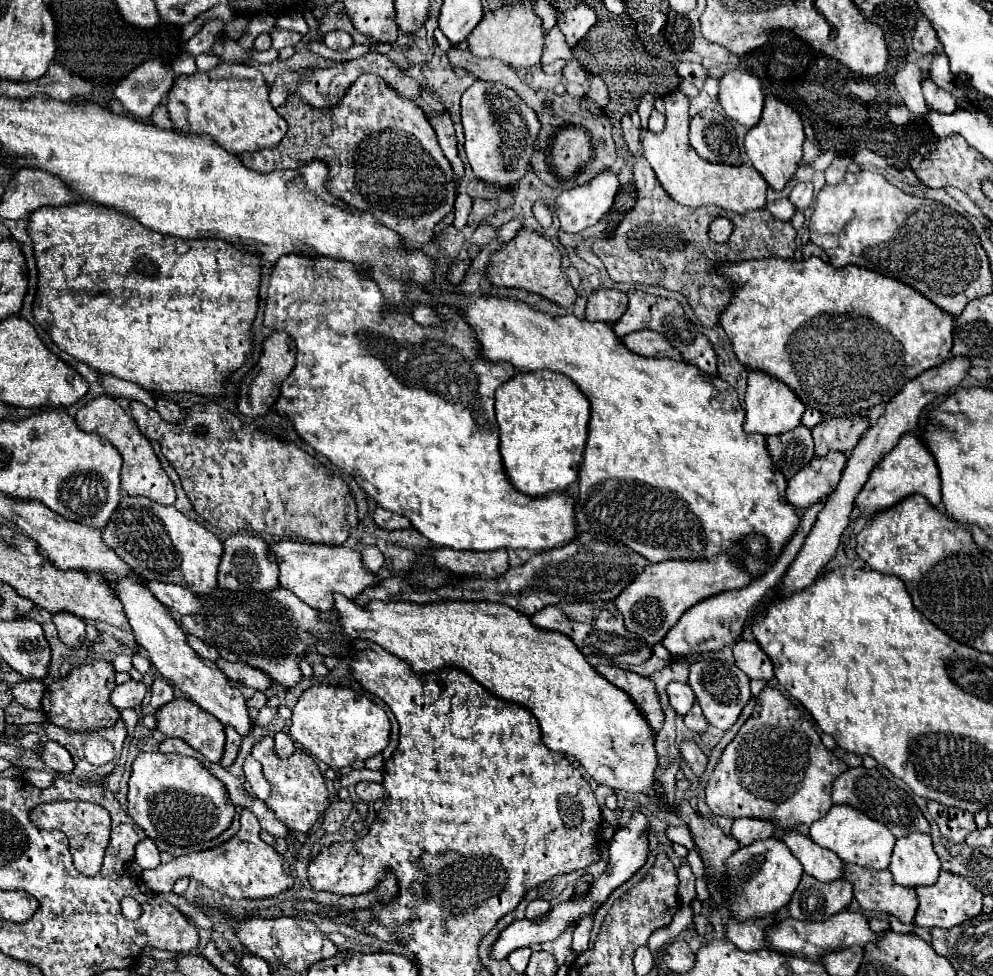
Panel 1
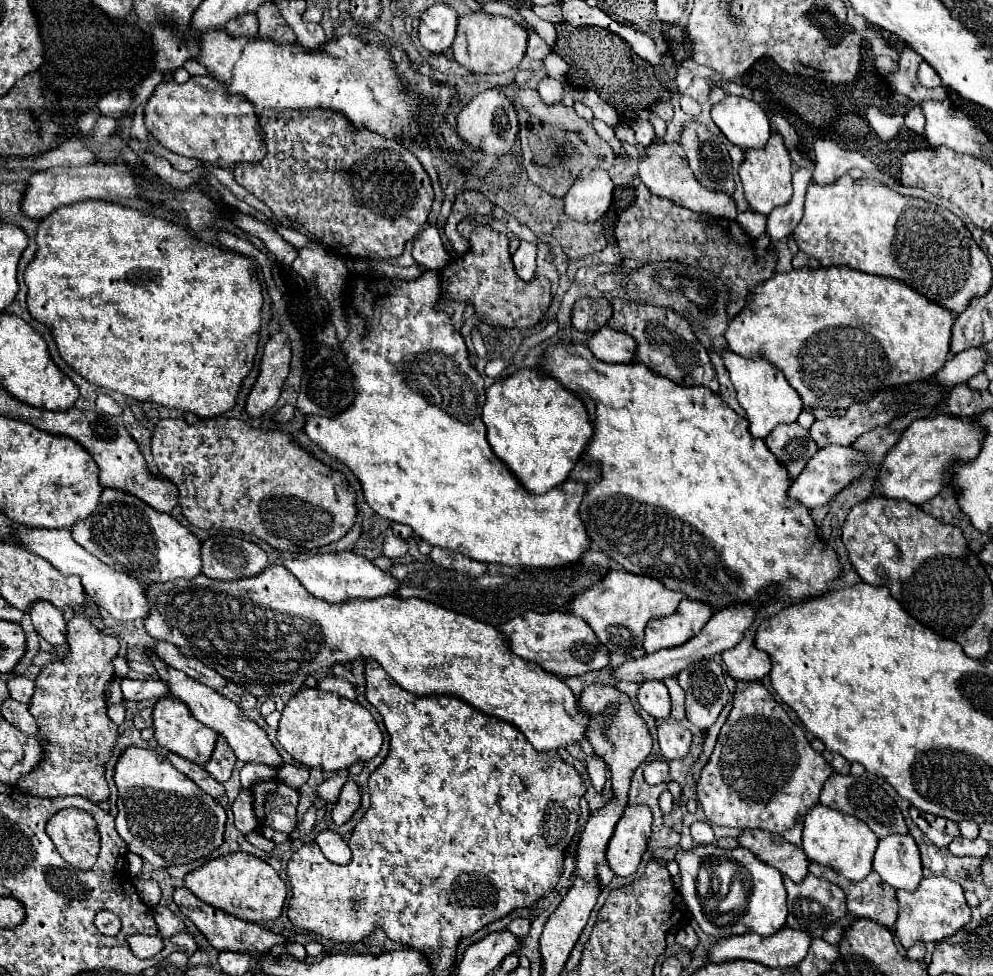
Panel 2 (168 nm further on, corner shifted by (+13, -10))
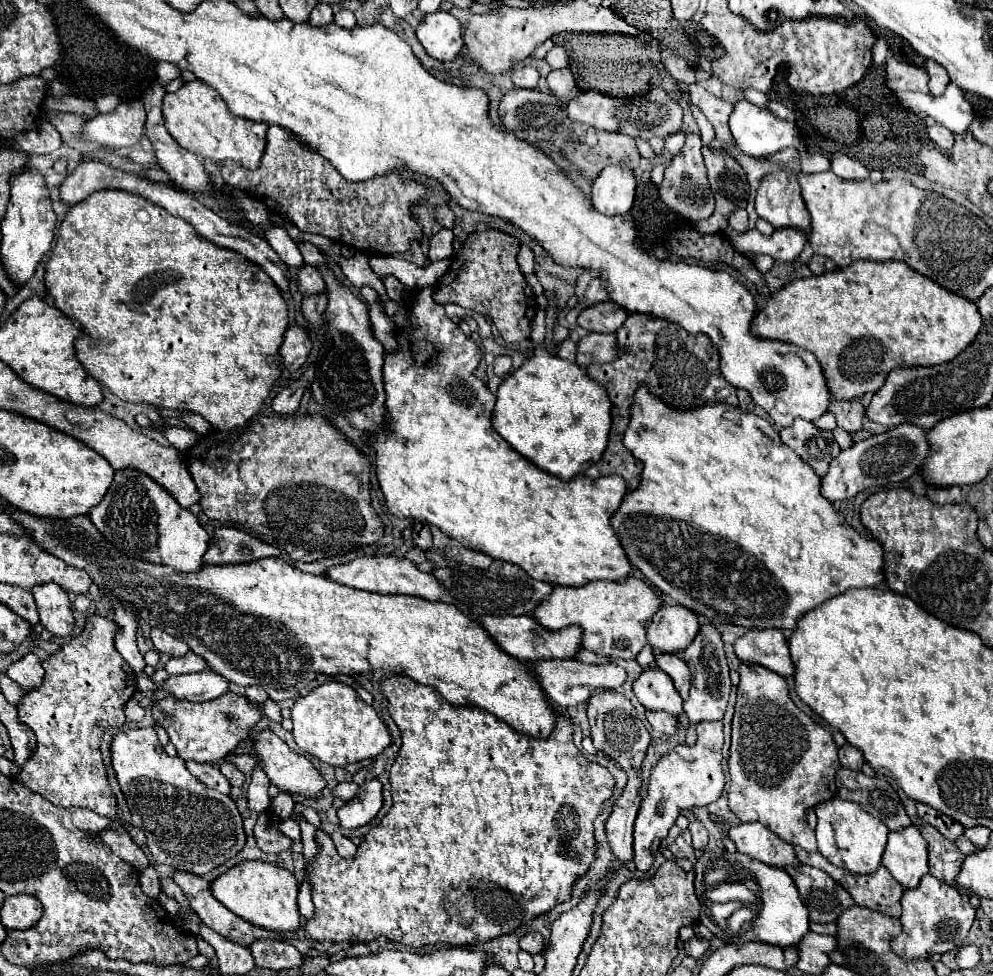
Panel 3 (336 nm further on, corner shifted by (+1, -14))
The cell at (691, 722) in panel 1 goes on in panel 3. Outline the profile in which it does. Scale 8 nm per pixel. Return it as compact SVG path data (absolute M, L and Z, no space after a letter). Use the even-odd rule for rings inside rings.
M657 654L655 664L665 674L671 676L677 692L681 694L683 700L687 700L689 698L689 668L687 668L687 664L681 658L677 658L675 654Z

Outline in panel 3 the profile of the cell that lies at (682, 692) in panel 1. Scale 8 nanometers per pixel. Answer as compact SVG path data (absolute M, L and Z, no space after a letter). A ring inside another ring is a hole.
M659 668L643 670L643 674L633 682L633 692L647 710L663 710L675 718L683 714L683 700L679 692L671 678Z

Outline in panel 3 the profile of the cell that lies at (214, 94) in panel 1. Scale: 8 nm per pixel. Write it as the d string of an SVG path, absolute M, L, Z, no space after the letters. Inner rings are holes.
M193 80L187 82L183 88L179 88L177 92L165 94L163 118L165 118L165 128L175 138L175 142L181 148L197 154L199 158L209 158L217 164L233 160L249 170L259 168L259 162L265 154L265 134L269 126L263 122L243 120L231 114L225 100L205 82Z

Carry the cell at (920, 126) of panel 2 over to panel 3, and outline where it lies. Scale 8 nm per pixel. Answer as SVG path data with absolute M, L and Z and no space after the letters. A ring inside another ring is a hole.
M933 124L933 126L927 128L927 134L929 134L929 138L931 138L941 150L951 150L951 146L953 146L953 134L951 134L945 126Z

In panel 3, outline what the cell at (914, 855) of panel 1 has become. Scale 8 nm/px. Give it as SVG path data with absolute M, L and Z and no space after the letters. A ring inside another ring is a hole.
M915 826L889 834L889 842L883 852L883 866L901 886L919 886L919 880L929 872L929 864L927 842Z

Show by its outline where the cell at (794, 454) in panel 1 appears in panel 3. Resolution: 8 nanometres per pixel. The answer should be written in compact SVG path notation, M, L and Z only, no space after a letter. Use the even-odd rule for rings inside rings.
M801 418L795 420L791 426L783 428L779 434L785 446L797 452L819 476L827 474L829 462L841 452L831 432L819 430L813 422Z

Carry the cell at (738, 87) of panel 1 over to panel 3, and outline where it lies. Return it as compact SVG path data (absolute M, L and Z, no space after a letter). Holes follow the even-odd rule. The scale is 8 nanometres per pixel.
M745 100L735 104L733 114L729 118L729 128L731 128L731 134L733 134L739 150L743 150L745 154L755 156L755 158L769 158L769 154L775 154L783 148L799 148L799 144L801 144L799 130L793 122L779 120L767 108L757 108L755 104L745 102Z

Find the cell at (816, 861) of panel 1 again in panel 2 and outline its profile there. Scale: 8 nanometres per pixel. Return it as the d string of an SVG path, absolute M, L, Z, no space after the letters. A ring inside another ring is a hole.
M743 830L739 834L739 846L757 854L759 860L777 868L781 874L789 876L793 882L801 882L807 876L807 856L801 848L789 844L779 834L763 830Z

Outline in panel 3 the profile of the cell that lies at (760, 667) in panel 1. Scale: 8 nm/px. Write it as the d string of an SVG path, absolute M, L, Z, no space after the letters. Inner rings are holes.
M777 628L749 630L735 642L735 656L741 662L769 668L783 678L793 676L791 656L787 652L787 640Z

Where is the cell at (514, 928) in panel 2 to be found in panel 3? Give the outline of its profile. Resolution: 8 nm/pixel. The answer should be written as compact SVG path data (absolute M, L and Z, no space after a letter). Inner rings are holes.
M531 930L531 932L527 932L527 934L519 940L519 946L521 946L521 950L525 950L525 952L529 952L529 954L537 954L537 952L543 950L543 936L541 936L539 932Z

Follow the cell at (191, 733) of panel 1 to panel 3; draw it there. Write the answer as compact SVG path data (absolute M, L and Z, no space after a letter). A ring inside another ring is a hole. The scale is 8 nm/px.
M227 692L223 698L211 702L187 702L177 698L163 698L153 704L153 718L169 734L169 740L175 744L179 758L219 764L223 758L235 750L235 746L249 736L249 730L259 722L261 712L249 704L249 700L237 692Z

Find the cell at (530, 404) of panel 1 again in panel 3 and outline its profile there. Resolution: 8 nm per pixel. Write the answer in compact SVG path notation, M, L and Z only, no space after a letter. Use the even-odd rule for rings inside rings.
M537 311L531 323L531 339L535 343L535 356L525 362L519 370L515 370L509 378L503 380L497 392L497 402L493 408L493 428L499 436L521 456L531 460L537 468L545 470L547 474L557 476L559 480L571 480L579 472L583 474L589 464L597 462L607 446L607 434L611 428L611 412L609 412L609 398L601 384L593 382L585 370L577 364L561 360L545 352L543 340L546 335L545 313Z

